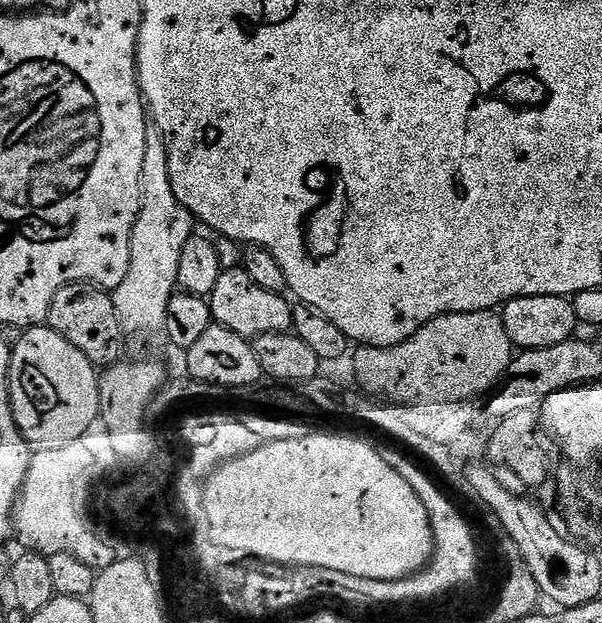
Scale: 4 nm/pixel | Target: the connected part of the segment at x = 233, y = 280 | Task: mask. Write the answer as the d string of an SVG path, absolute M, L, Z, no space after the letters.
M242 266L225 267L221 271L218 283L214 285L210 297L210 307L213 321L219 327L245 338L255 338L262 334L274 334L275 332L288 332L292 327L293 305L287 304L284 298L277 293L262 290L262 286L253 282L250 274L246 274L246 270Z

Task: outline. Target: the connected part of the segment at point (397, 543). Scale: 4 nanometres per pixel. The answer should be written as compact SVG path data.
M315 436L294 438L288 441L270 441L261 443L260 448L253 452L226 460L206 480L206 498L210 502L210 515L212 516L212 532L224 544L232 548L244 548L244 552L251 553L265 562L272 560L276 564L297 564L301 570L310 567L326 567L328 570L341 571L344 574L357 578L370 578L380 580L406 579L421 569L426 568L433 552L431 520L427 516L420 498L411 489L410 483L402 478L393 466L380 456L376 448L372 449L364 440L355 440L352 436Z

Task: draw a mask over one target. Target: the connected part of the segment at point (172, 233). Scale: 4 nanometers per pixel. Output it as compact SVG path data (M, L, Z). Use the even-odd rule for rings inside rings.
M156 130L148 134L146 156L142 158L140 190L140 210L130 238L130 269L126 270L126 278L122 278L122 286L111 293L120 327L132 336L139 332L152 332L155 328L163 329L168 318L168 303L178 288L178 258L182 246L194 232L192 214L174 194L166 146Z

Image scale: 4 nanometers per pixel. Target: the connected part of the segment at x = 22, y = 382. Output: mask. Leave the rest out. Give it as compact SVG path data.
M47 326L27 329L21 340L17 344L11 345L11 349L12 357L8 367L8 402L12 407L14 422L18 426L18 430L24 435L25 442L36 450L58 450L58 446L66 446L69 442L87 437L92 432L92 423L95 420L97 423L100 416L100 376L98 375L97 365L92 364L90 358L86 358L86 354L82 354L82 350L78 350L78 346L70 346L70 342L66 342L66 338L62 338L62 334L58 334Z

